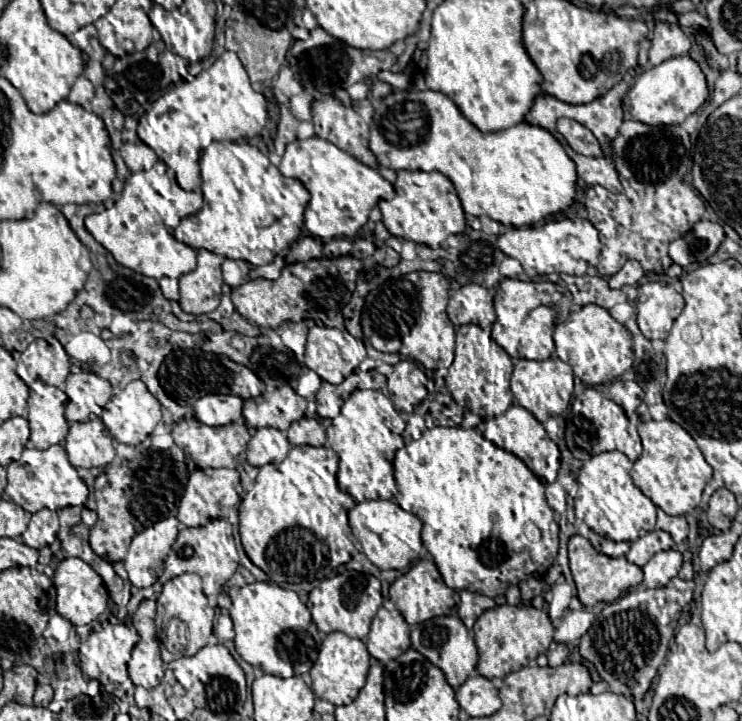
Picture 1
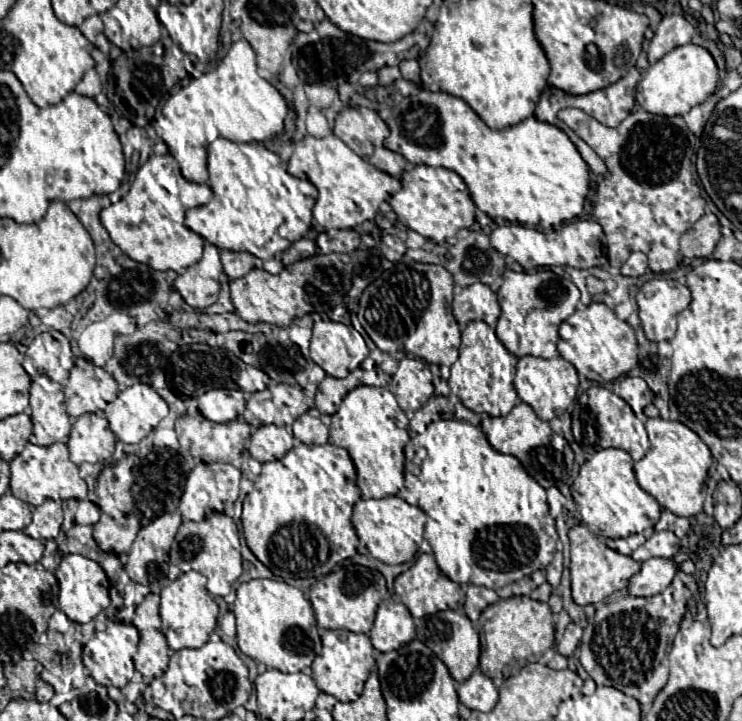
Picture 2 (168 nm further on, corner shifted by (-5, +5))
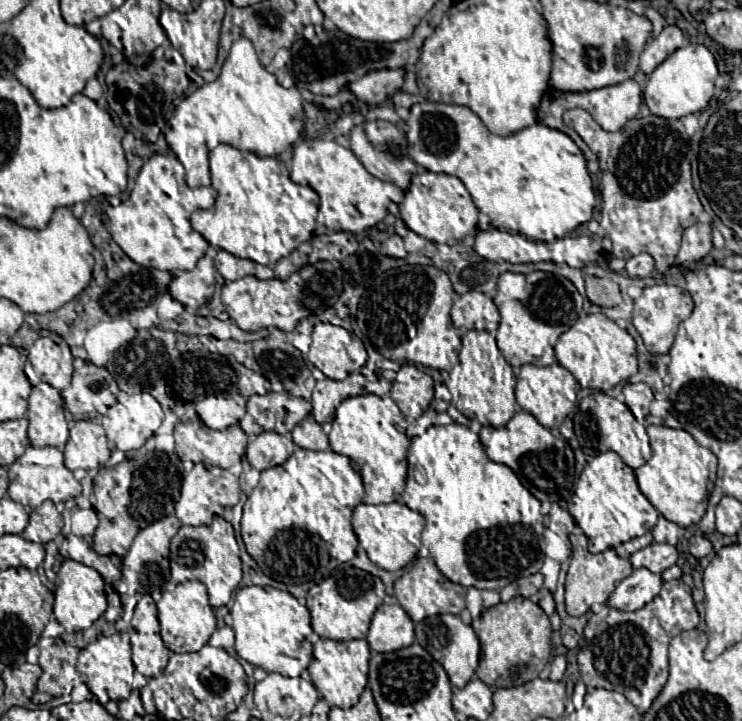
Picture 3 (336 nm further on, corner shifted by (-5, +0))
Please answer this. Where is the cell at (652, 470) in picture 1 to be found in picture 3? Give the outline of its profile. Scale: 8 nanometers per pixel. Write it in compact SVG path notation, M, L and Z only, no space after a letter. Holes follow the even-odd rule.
M650 425L646 431L650 431L652 459L636 469L640 491L668 521L680 527L696 525L706 513L708 481L712 481L716 473L716 455L710 449L700 447L694 437L682 429Z

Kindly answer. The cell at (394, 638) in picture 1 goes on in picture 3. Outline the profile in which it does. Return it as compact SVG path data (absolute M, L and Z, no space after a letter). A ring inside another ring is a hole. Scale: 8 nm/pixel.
M382 603L372 617L366 637L370 649L378 653L398 651L414 643L414 621L398 603Z

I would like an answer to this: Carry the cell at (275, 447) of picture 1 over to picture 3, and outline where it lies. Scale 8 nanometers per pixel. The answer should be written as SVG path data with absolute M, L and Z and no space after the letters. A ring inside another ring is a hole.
M264 431L260 435L250 437L246 459L248 463L258 469L270 469L282 465L294 451L294 441L291 433L281 435L276 431Z

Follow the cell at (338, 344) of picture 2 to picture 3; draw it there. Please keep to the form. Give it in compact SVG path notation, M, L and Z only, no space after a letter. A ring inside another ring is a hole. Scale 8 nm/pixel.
M330 323L314 327L308 361L326 377L342 381L348 373L359 371L367 358L363 342L353 333Z

